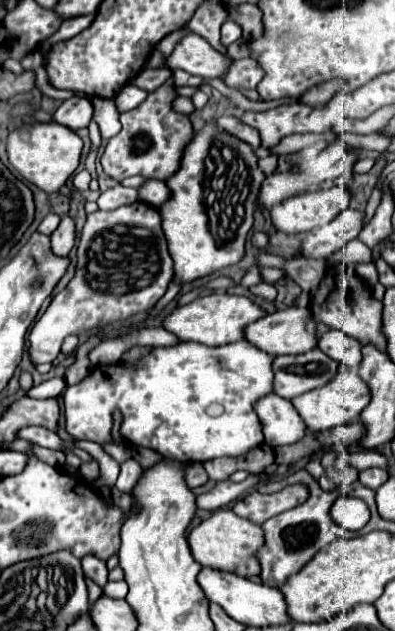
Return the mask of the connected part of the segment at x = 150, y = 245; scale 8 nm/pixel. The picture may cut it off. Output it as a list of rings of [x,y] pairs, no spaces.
[[[133,202],[109,212],[97,210],[87,214],[77,246],[75,276],[67,288],[51,300],[29,334],[31,362],[53,362],[61,352],[63,340],[71,334],[81,336],[89,330],[101,330],[113,322],[147,312],[167,292],[171,276],[173,260],[167,252],[157,208]]]

